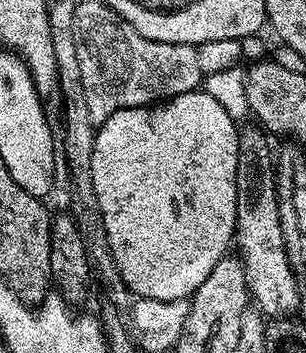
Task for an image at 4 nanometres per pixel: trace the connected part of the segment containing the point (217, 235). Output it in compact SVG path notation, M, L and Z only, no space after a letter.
M202 90L186 92L173 96L166 102L145 108L126 108L117 110L105 121L98 125L93 142L92 180L96 201L99 204L99 216L111 247L112 256L121 278L127 284L128 290L136 297L157 298L158 300L186 300L194 296L195 291L209 278L213 266L232 247L235 234L235 215L237 214L237 154L239 153L239 133L237 121L225 114L225 109L209 94Z

